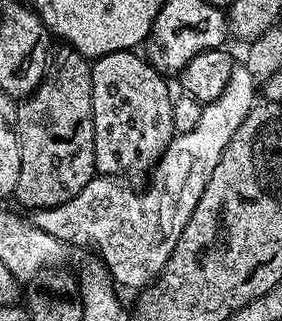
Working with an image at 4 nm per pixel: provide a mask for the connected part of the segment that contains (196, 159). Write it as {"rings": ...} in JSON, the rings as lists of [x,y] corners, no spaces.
{"rings":[[[240,63],[232,70],[232,77],[226,83],[226,91],[222,91],[222,95],[218,95],[218,99],[207,102],[201,108],[200,118],[198,123],[194,123],[194,127],[190,127],[190,131],[185,133],[176,133],[173,136],[171,143],[166,147],[166,151],[160,155],[160,160],[156,162],[154,168],[151,170],[150,176],[147,178],[148,186],[145,187],[141,193],[135,193],[128,185],[123,185],[123,180],[117,179],[112,175],[97,175],[93,177],[90,183],[86,183],[86,187],[82,187],[82,191],[74,199],[70,199],[66,203],[62,203],[53,209],[37,209],[31,214],[30,220],[38,227],[42,227],[42,231],[46,231],[50,235],[54,235],[59,241],[64,242],[69,247],[75,245],[89,245],[92,249],[97,249],[99,260],[104,262],[104,265],[112,272],[112,280],[116,282],[117,286],[124,287],[129,285],[133,291],[139,291],[145,285],[151,285],[156,280],[156,276],[164,270],[164,264],[170,259],[170,255],[174,251],[174,247],[178,243],[178,239],[182,235],[182,231],[186,227],[186,223],[190,219],[190,215],[194,211],[194,207],[198,203],[198,199],[202,195],[202,191],[206,187],[206,183],[210,179],[210,175],[214,175],[214,167],[218,167],[218,159],[222,159],[222,151],[226,151],[226,147],[230,143],[230,139],[234,139],[234,131],[238,131],[238,127],[242,127],[242,119],[246,119],[246,115],[250,115],[252,108],[258,103],[258,83],[250,75],[247,64]]]}

